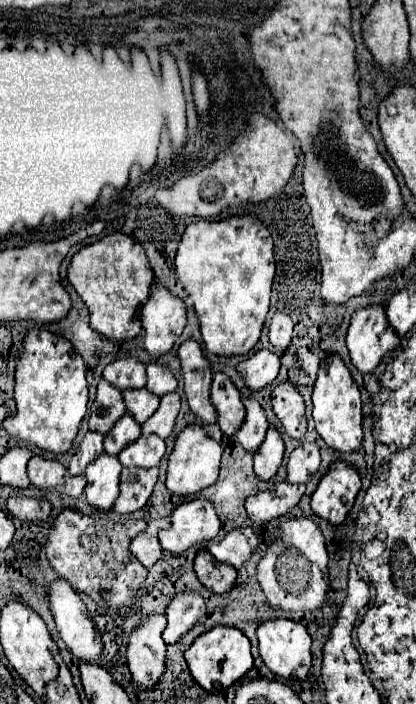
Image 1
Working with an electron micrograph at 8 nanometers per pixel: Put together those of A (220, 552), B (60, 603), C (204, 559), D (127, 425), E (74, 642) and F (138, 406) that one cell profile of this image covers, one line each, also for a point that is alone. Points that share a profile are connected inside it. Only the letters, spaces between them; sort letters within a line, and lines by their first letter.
A
B E
C
D
F

